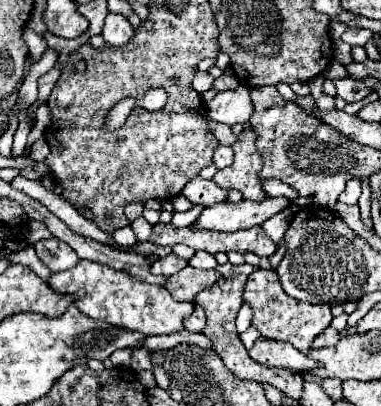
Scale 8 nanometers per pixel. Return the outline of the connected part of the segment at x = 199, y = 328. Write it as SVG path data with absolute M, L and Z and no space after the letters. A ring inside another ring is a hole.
M195 304L193 314L185 320L185 330L187 332L203 332L203 326L205 326L205 312L199 304Z

